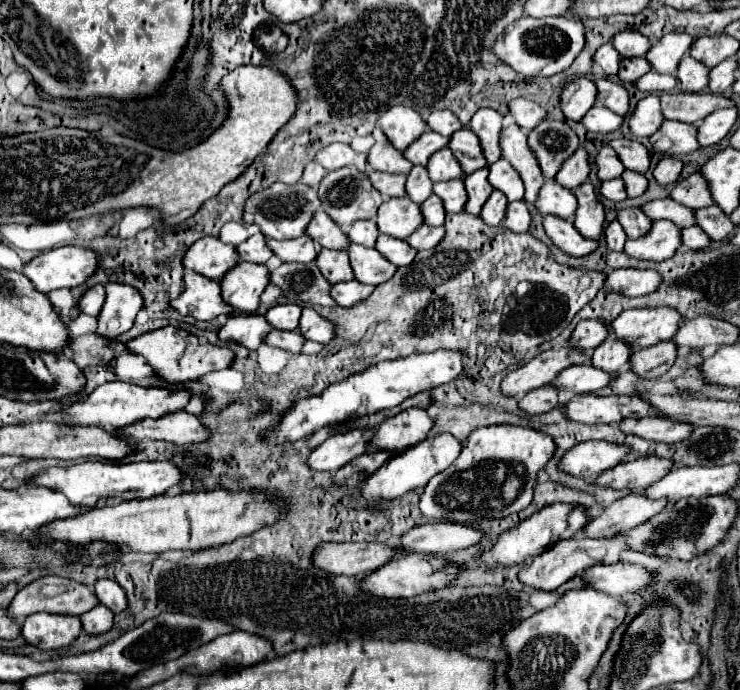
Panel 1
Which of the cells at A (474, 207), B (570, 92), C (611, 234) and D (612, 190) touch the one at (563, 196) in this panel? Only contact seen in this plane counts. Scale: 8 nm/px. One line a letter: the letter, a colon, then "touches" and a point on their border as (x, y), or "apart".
A: apart
B: apart
C: apart
D: apart

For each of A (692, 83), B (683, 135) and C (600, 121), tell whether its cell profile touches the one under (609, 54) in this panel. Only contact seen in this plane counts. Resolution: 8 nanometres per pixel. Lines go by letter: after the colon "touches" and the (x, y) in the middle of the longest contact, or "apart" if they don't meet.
A: apart
B: apart
C: apart

